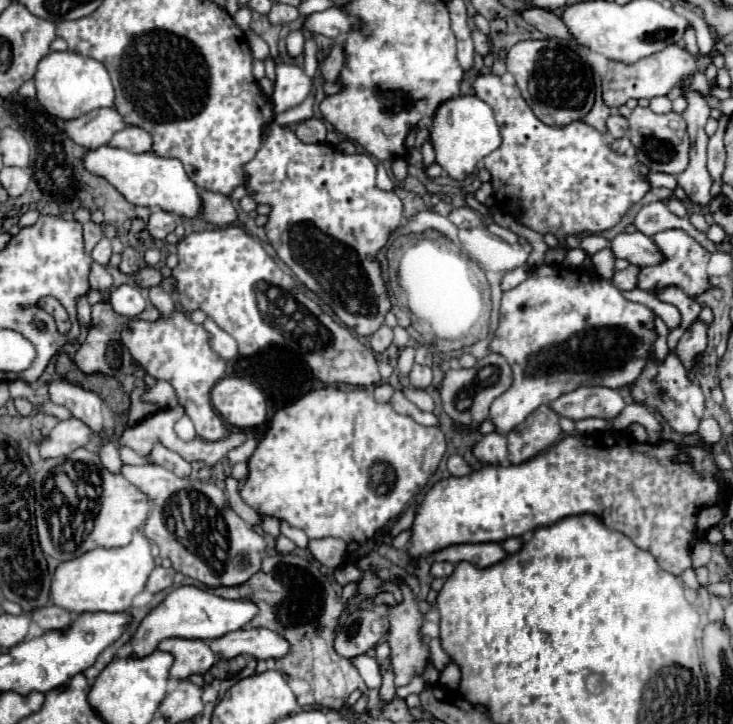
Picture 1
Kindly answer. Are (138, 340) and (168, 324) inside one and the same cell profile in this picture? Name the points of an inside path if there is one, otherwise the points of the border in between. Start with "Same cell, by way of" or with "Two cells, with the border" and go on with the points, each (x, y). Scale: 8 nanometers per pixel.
Same cell, by way of (145, 338)

